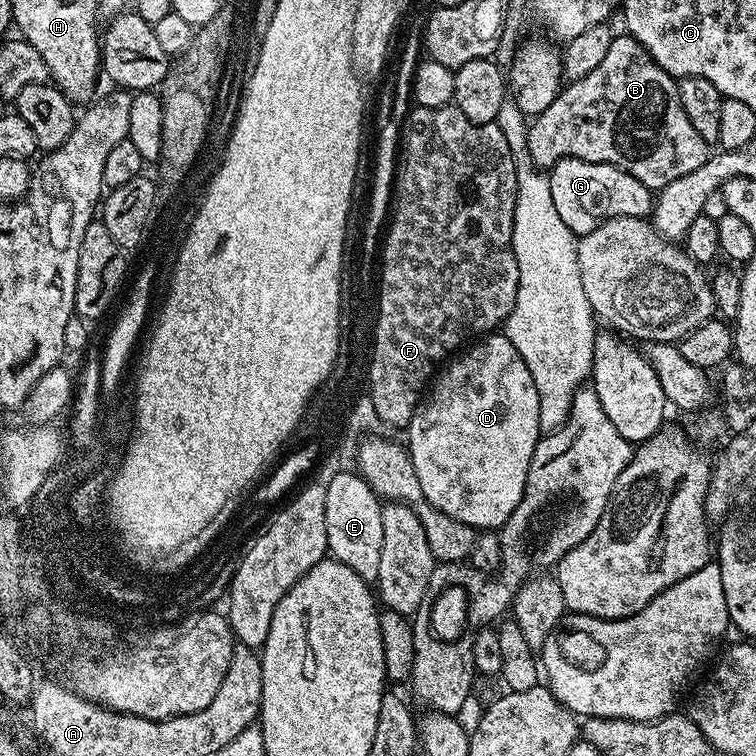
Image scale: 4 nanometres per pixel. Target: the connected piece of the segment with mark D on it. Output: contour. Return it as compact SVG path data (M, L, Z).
M488 334L477 339L471 346L465 347L455 358L449 359L439 369L435 379L431 381L422 402L416 405L416 412L412 415L411 422L408 423L406 435L408 435L408 440L406 439L408 457L412 460L414 470L418 474L418 486L422 486L425 500L429 500L434 507L442 510L442 514L450 514L450 518L471 528L477 530L503 528L510 518L510 514L514 514L514 506L518 506L518 502L522 498L526 486L526 474L530 470L530 458L542 435L540 411L538 410L538 386L534 386L534 378L530 378L530 370L526 367L526 362L522 362L522 354L518 354L518 350L514 350L514 342L510 342L510 338L503 334Z

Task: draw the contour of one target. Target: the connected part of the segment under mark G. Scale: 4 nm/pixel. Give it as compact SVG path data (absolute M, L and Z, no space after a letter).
M565 158L547 173L550 194L562 222L570 226L577 237L594 230L604 220L619 216L647 217L654 207L653 189L647 188L638 178L613 164L595 164L578 158Z

